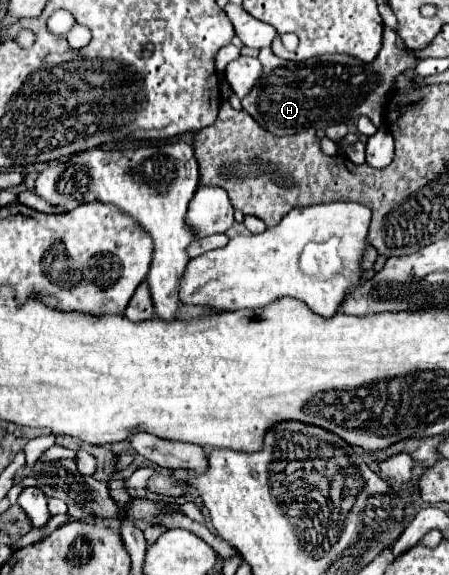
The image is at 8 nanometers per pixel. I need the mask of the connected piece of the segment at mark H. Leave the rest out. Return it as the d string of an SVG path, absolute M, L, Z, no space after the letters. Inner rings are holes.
M385 27L385 31L383 31L383 47L373 63L363 63L351 55L323 55L319 59L291 63L291 61L285 61L285 59L279 59L277 55L273 55L271 49L261 49L259 61L263 65L263 71L261 71L255 87L251 89L251 93L247 97L243 97L241 107L261 127L271 131L273 135L291 135L291 133L297 133L297 131L309 129L309 127L327 129L329 125L347 123L347 121L353 121L361 115L367 115L369 119L373 119L373 123L377 127L381 127L385 99L391 95L391 91L395 87L395 79L401 73L405 73L407 69L415 69L415 65L417 65L417 57L411 51L397 49L395 31L389 27Z

